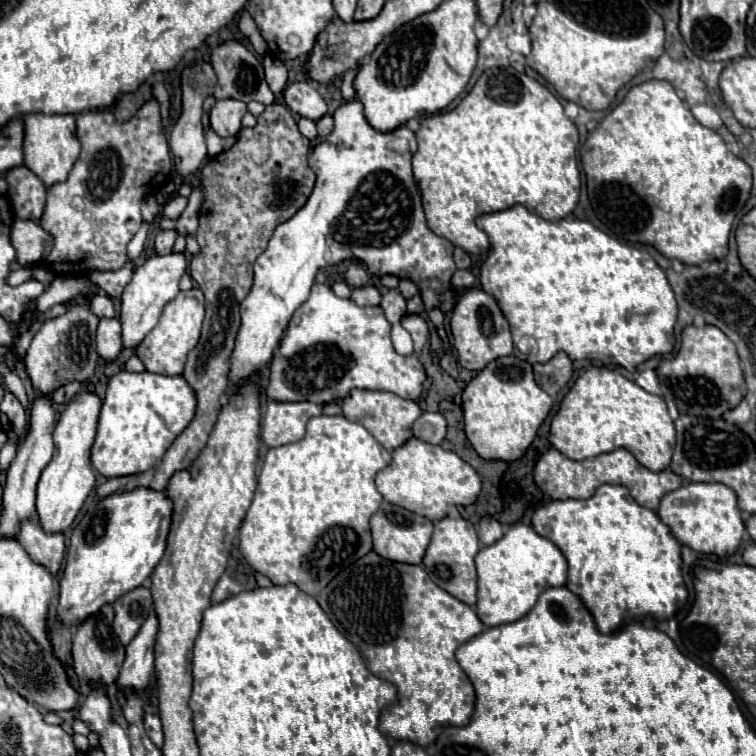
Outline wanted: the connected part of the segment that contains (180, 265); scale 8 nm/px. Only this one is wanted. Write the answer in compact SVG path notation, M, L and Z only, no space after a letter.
M169 253L169 255L155 255L149 257L143 265L139 265L133 271L131 281L123 289L121 295L121 311L119 311L119 321L123 325L123 347L125 349L135 349L145 335L157 325L163 307L177 297L179 291L179 279L187 269L187 259L183 253Z

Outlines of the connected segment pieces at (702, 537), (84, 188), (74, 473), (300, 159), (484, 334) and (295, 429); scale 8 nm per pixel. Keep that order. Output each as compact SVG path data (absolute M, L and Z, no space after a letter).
M687 483L667 493L657 509L659 519L671 529L671 535L699 553L731 555L737 551L745 525L737 507L737 495L723 483Z
M151 97L125 123L119 123L109 109L83 111L75 117L81 155L69 177L47 189L47 203L39 219L41 227L55 237L47 263L57 271L69 263L77 269L115 271L127 263L127 243L141 227L141 203L149 195L149 183L157 171L173 167L159 101Z
M95 393L77 395L67 409L61 413L57 427L53 431L55 453L49 465L43 469L37 483L37 517L45 533L65 533L79 509L83 507L87 495L95 485L95 469L91 465L91 445L95 441L95 427L101 411L101 399Z
M271 103L257 117L255 127L243 127L237 141L219 155L209 157L201 169L203 203L195 235L199 253L193 255L189 271L205 295L205 321L201 339L187 355L183 371L197 393L197 413L155 469L151 487L157 487L157 491L167 487L175 471L189 467L205 447L217 421L229 389L229 357L239 331L239 305L253 285L253 261L265 251L273 229L305 205L315 185L315 173L307 165L307 151L309 139L299 133L293 113L281 103Z
M469 289L459 297L457 305L453 307L451 335L453 335L453 345L459 353L459 363L469 371L481 371L485 363L513 353L509 323L505 321L497 301L481 289Z
M269 401L261 423L261 437L267 447L295 443L305 435L305 425L315 415L321 415L321 405L311 401Z

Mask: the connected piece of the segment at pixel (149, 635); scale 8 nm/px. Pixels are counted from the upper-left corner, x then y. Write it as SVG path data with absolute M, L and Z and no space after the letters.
M157 615L147 617L135 639L125 647L127 655L117 679L117 685L121 689L143 689L149 685L149 679L153 675L157 629Z

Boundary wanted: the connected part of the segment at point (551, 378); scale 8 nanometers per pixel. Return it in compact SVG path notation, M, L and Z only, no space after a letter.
M559 351L547 363L535 363L533 369L535 369L537 385L543 391L547 391L551 397L555 397L559 393L559 389L563 389L573 375L573 363L567 357L567 353L563 353L563 351Z

